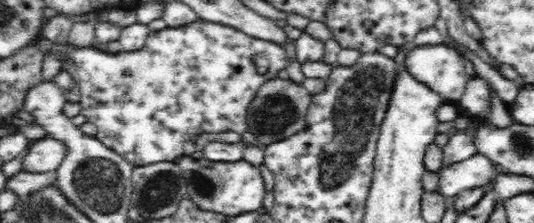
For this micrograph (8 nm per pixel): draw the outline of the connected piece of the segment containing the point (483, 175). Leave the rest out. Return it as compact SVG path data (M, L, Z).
M483 154L442 167L436 192L444 198L454 198L463 190L487 186L497 175L496 165Z

